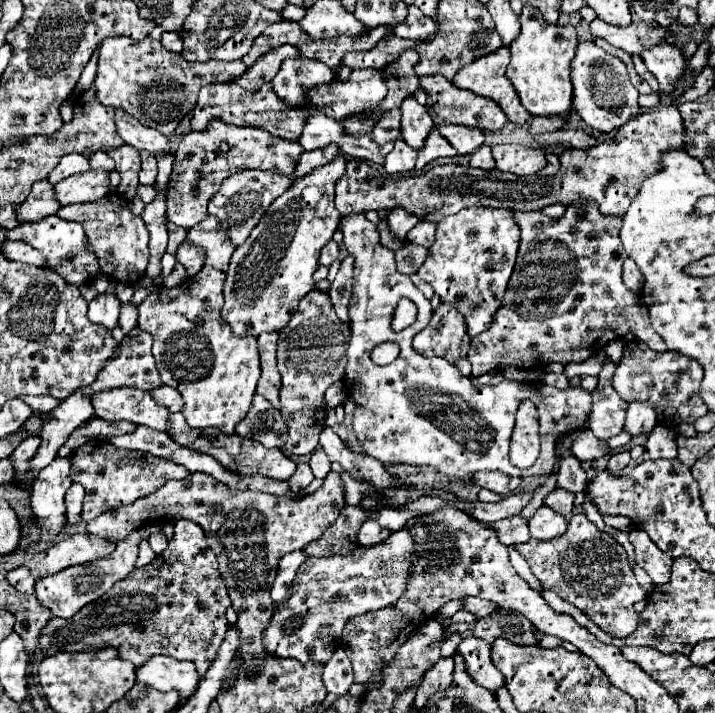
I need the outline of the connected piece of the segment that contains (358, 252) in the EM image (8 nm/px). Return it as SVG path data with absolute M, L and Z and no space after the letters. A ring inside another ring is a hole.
M363 213L359 215L347 215L343 219L343 245L355 257L355 273L353 273L353 295L349 301L349 317L351 317L351 339L347 349L347 375L345 375L345 389L351 393L351 397L357 403L355 415L353 415L353 431L363 447L363 451L381 463L407 463L407 465L429 465L435 467L439 473L447 477L465 477L479 471L501 471L513 477L525 477L525 475L543 475L551 473L553 465L557 461L555 457L555 445L557 441L569 433L581 429L591 411L591 393L583 387L567 387L567 389L555 389L547 383L519 383L503 379L499 385L481 385L475 387L469 377L461 375L461 371L447 363L441 357L423 357L413 349L414 330L422 330L427 327L431 319L431 303L425 299L425 295L411 283L411 279L397 271L395 267L395 253L391 249L381 247L377 225L367 221ZM401 297L409 297L417 309L417 321L403 329L401 333L395 333L391 329L391 317ZM383 341L397 341L401 347L399 357L385 367L375 365L369 359L369 353L375 345ZM523 399L531 399L539 411L539 435L541 435L541 453L533 467L529 469L517 469L509 461L509 437L513 433L515 425L515 409Z

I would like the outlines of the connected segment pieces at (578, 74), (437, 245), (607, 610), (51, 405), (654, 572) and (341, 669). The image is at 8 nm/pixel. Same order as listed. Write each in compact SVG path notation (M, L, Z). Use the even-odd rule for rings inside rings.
M581 41L577 45L573 63L571 63L571 81L575 89L575 99L573 107L581 115L581 119L601 131L601 133L611 133L625 125L633 115L637 115L639 105L637 105L637 89L631 85L627 67L621 63L621 59L609 55L605 49L597 47L593 41Z
M469 207L437 223L435 243L429 247L425 263L417 275L427 281L443 303L455 305L465 317L469 337L489 329L493 315L501 307L507 283L513 273L519 247L519 227L513 221L513 210Z
M573 515L565 535L549 541L529 539L517 545L517 551L527 559L533 575L547 589L585 611L603 631L613 637L633 633L639 621L633 603L645 599L645 591L635 581L625 549L613 537L599 531L585 515Z
M23 395L21 399L25 403L29 403L33 411L53 411L59 405L59 401L53 397L27 397L27 395Z
M641 529L629 531L629 541L635 547L637 565L649 573L653 583L655 585L667 583L673 559L669 555L665 555L661 549L657 549L657 545L651 541L651 537Z
M337 647L337 651L331 655L329 663L325 663L323 683L325 683L327 691L335 693L335 695L343 695L351 687L353 671L351 671L351 661L343 647Z

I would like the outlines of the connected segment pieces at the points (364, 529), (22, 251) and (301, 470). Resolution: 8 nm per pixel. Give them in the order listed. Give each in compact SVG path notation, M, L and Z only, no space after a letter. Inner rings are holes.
M367 519L367 521L361 525L359 533L357 533L357 541L359 541L361 545L377 545L377 543L381 543L389 533L391 533L389 529L385 529L385 527L381 527L379 523Z
M5 241L1 247L3 255L9 261L21 261L21 263L31 263L31 265L43 265L43 255L39 255L33 247L25 245L23 241Z
M297 463L297 471L289 477L289 487L291 487L291 491L299 493L299 491L305 489L311 481L313 481L313 473L311 473L309 463Z

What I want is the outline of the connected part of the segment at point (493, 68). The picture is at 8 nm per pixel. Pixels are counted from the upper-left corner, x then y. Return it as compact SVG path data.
M507 47L493 51L493 55L483 55L481 59L475 59L473 63L461 67L461 71L457 71L457 75L453 77L453 83L457 83L457 87L461 89L469 89L499 103L509 121L525 123L529 121L529 113L525 111L525 107L521 107L517 91L505 75L509 57L511 55Z

